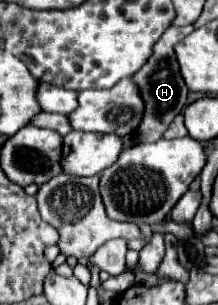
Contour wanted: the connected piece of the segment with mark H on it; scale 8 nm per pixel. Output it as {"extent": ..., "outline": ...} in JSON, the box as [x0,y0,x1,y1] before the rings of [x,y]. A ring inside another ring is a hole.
{"extent":[131,25,193,143],"outline":[[[193,25],[187,27],[169,27],[163,37],[153,45],[153,55],[147,59],[147,63],[139,69],[139,73],[135,73],[135,77],[131,77],[135,81],[135,85],[139,87],[139,93],[143,97],[145,103],[145,111],[143,111],[143,121],[139,123],[139,129],[135,133],[135,141],[137,143],[153,143],[157,139],[163,137],[163,133],[167,131],[169,123],[183,111],[185,103],[187,103],[187,95],[189,89],[179,73],[179,65],[175,61],[175,45],[193,31]]]}

